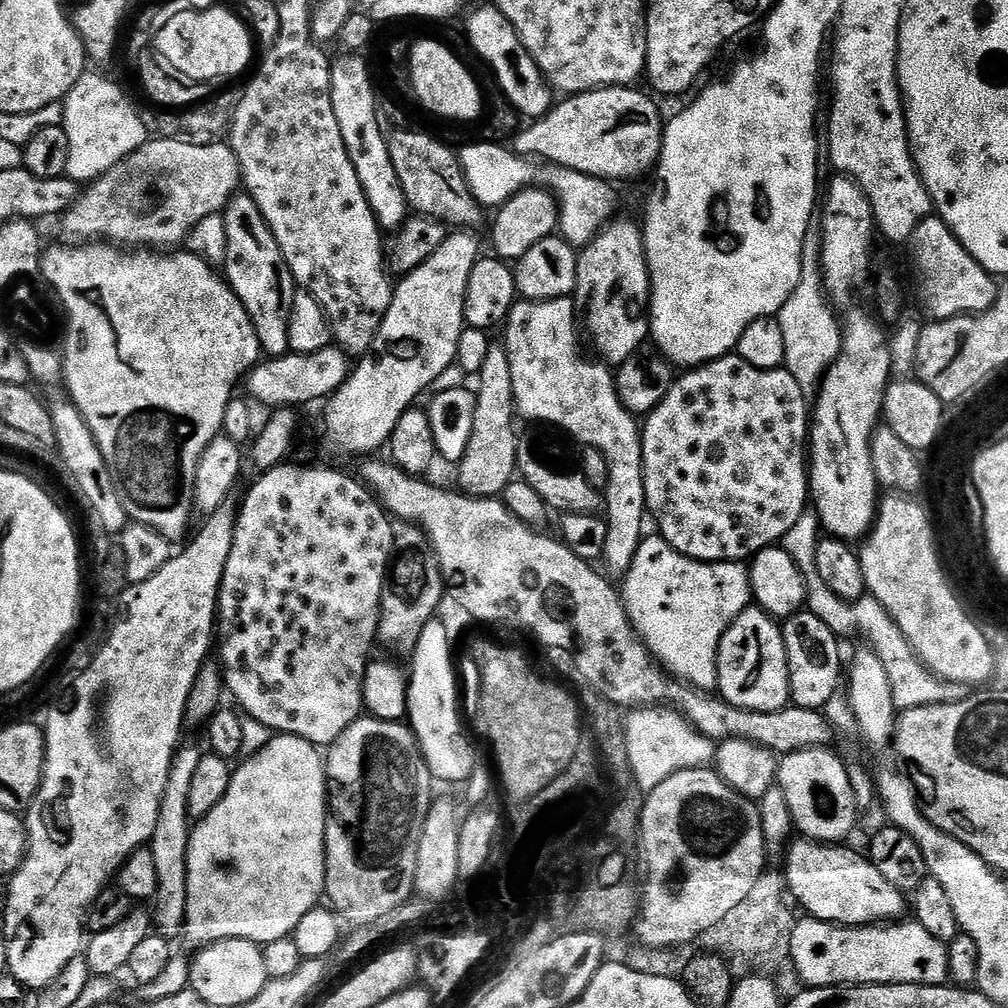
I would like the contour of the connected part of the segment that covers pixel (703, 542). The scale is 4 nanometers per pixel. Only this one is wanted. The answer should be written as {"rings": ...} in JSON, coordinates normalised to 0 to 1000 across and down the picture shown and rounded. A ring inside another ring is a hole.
{"rings":[[[723,351],[714,354],[713,357],[706,357],[703,361],[695,361],[692,365],[680,368],[679,374],[672,376],[667,382],[667,386],[661,391],[661,395],[650,405],[648,409],[642,410],[641,416],[637,421],[637,436],[639,438],[639,485],[641,486],[641,505],[642,511],[651,515],[654,531],[658,532],[659,537],[665,542],[669,542],[669,546],[673,546],[677,550],[681,550],[689,556],[729,556],[731,558],[742,558],[747,555],[758,544],[765,544],[773,541],[777,537],[780,526],[784,526],[784,522],[788,522],[788,518],[792,518],[792,514],[796,514],[796,510],[804,500],[804,485],[802,482],[802,466],[803,461],[800,459],[800,441],[804,437],[804,397],[796,391],[796,383],[792,383],[792,379],[788,379],[788,375],[784,370],[779,369],[777,364],[765,365],[764,367],[756,367],[752,363],[744,363],[744,359],[740,359],[734,353]]]}

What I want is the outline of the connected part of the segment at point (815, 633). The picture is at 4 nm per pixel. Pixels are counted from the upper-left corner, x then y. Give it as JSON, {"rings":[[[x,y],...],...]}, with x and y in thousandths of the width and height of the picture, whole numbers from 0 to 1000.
{"rings":[[[793,605],[777,616],[776,626],[778,640],[780,641],[780,653],[782,654],[782,672],[784,673],[784,694],[791,702],[808,704],[813,706],[820,700],[823,692],[827,692],[835,683],[835,671],[833,675],[833,639],[830,628],[826,627],[815,613],[812,613],[807,607]]]}

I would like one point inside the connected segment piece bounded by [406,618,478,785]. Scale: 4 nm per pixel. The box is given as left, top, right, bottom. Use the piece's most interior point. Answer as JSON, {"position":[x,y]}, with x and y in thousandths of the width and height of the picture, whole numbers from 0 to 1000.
{"position":[430,708]}

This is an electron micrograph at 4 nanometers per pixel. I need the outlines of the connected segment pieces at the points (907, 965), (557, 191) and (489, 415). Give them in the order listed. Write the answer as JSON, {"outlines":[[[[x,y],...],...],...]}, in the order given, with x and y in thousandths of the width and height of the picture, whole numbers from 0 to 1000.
{"outlines":[[[[809,911],[791,912],[786,918],[784,942],[786,957],[792,962],[795,977],[802,980],[827,980],[846,976],[937,976],[940,967],[940,938],[908,915],[885,915],[880,919],[843,921],[818,917]]],[[[496,141],[475,142],[462,144],[460,148],[455,148],[454,154],[462,181],[476,203],[484,204],[487,200],[488,187],[504,187],[503,189],[509,191],[521,185],[541,185],[550,191],[554,199],[555,233],[568,244],[583,242],[589,235],[595,233],[600,223],[608,217],[606,214],[611,210],[611,190],[604,180],[595,179],[591,175],[582,175],[564,167],[557,167],[547,161],[537,165],[527,158],[517,157],[507,146]]],[[[499,340],[487,342],[482,351],[482,359],[478,359],[478,367],[474,370],[476,385],[471,386],[472,406],[468,412],[468,426],[462,435],[460,449],[454,457],[456,465],[452,468],[452,476],[457,489],[473,494],[492,494],[509,479],[514,468],[512,458],[512,425],[508,422],[508,412],[513,412],[512,396],[508,390],[506,375],[506,359]]]]}

